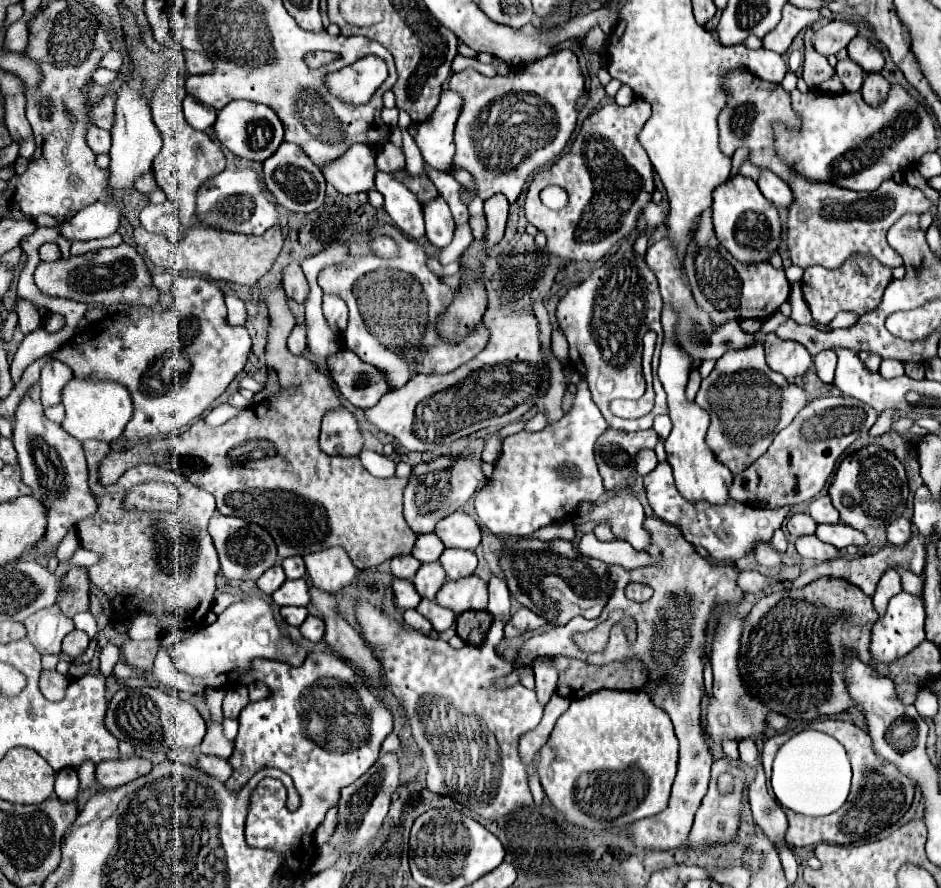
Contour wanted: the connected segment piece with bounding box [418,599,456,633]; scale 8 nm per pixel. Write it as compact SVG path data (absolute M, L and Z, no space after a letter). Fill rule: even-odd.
M422 599L422 603L418 605L418 611L420 611L420 615L424 615L424 617L432 623L432 627L434 627L438 633L450 629L450 627L454 625L454 621L456 621L456 615L454 615L450 609L440 607L436 601Z

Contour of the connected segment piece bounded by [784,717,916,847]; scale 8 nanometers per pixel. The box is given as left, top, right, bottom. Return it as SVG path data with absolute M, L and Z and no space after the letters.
M816 719L806 723L806 727L824 731L838 739L852 763L852 789L848 803L840 807L840 811L834 811L832 815L826 817L806 817L800 813L794 813L790 809L784 809L788 815L788 833L786 833L786 843L790 847L806 847L806 845L818 845L818 843L836 843L836 845L846 845L846 843L858 843L858 841L868 841L876 837L882 829L894 825L910 807L914 799L914 783L900 775L896 769L892 769L892 779L888 781L886 775L882 775L882 769L886 767L886 761L878 757L870 745L870 737L864 729L852 725L850 721L840 721L840 719Z

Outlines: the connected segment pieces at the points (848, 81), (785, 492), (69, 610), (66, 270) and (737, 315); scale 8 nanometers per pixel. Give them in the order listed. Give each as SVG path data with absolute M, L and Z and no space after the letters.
M844 59L844 61L838 61L836 75L840 77L840 81L842 81L842 85L844 85L846 91L860 91L866 73L854 61Z
M846 395L810 401L796 419L776 435L768 451L758 461L754 461L746 471L734 475L730 497L750 507L764 509L810 501L826 485L838 457L860 437L860 429L868 431L876 419L878 413L872 411L872 407Z
M74 567L66 573L62 583L64 587L60 587L60 599L56 599L60 611L64 611L68 617L88 611L88 571L84 567Z
M118 245L112 249L90 251L78 257L58 259L52 263L40 261L34 271L34 283L40 293L48 297L64 297L80 303L94 303L94 305L146 305L152 307L158 303L158 289L152 285L152 275L132 245Z
M706 209L700 215L696 233L692 233L692 243L686 251L682 267L698 307L702 307L710 315L716 327L726 323L728 319L764 321L774 315L780 303L784 303L790 295L790 281L786 279L784 271L774 269L770 263L742 265L720 245L712 227L712 209Z

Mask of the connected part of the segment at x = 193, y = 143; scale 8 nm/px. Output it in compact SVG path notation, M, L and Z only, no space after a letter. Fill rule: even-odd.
M165 67L164 77L158 83L150 108L154 123L164 139L164 145L160 149L160 153L154 159L154 175L156 175L156 183L158 187L166 193L168 199L176 201L182 209L184 215L188 215L188 221L194 221L194 209L196 209L196 193L198 189L205 183L206 179L212 178L224 171L226 167L226 157L220 151L220 147L202 131L196 131L194 127L190 127L184 119L182 113L182 101L186 97L186 89L184 89L184 77L178 75L176 69L168 69Z

